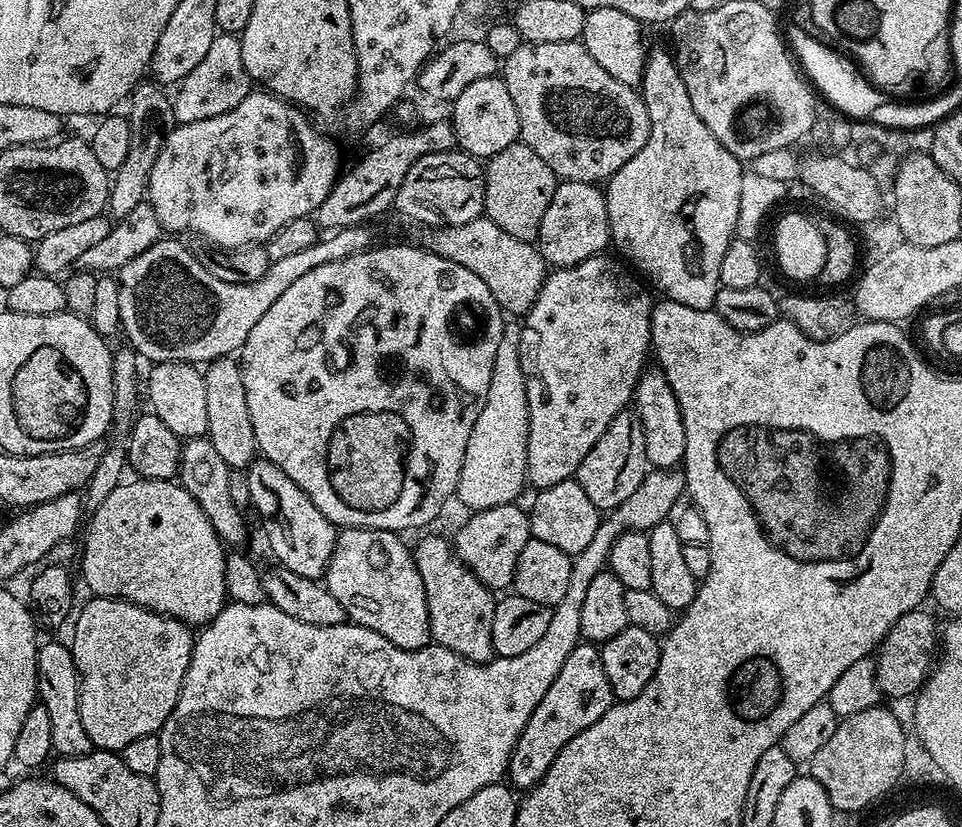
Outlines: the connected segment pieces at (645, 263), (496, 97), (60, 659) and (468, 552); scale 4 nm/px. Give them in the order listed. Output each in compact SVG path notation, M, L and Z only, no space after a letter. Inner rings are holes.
M656 48L653 52L651 49L647 53L644 61L644 77L638 91L644 100L646 114L650 114L650 134L646 138L646 146L642 146L642 150L638 150L638 154L634 154L634 158L630 158L630 162L626 162L626 166L622 166L615 172L608 179L606 187L603 189L603 194L606 198L606 214L610 222L610 240L614 248L616 244L617 250L615 249L615 251L657 293L660 291L659 295L661 297L673 300L674 302L682 302L682 306L694 306L694 310L709 310L715 305L716 295L721 287L720 271L722 270L722 257L726 254L726 246L730 246L730 242L736 236L738 206L742 198L742 178L744 177L746 168L737 156L730 154L730 150L726 150L726 146L722 146L722 142L718 142L718 138L714 138L714 134L710 134L710 126L706 126L706 122L702 122L702 118L698 118L698 110L694 110L694 102L690 102L690 94L686 94L686 82L682 82L680 71L671 51L663 52L662 49Z
M499 75L478 78L478 82L466 86L466 90L451 101L450 108L450 123L459 151L469 156L490 158L520 140L518 110L514 110L514 98L510 98L510 90L506 90L506 82Z
M52 640L49 644L41 643L36 650L36 694L38 702L46 706L54 742L52 751L57 757L85 756L94 750L86 726L82 726L80 713L80 676L76 673L72 649L67 643L59 644Z
M519 503L503 504L487 508L481 512L473 511L472 516L456 532L454 547L457 556L487 588L507 589L514 578L514 566L518 566L518 554L530 539L532 531L528 525L527 511Z

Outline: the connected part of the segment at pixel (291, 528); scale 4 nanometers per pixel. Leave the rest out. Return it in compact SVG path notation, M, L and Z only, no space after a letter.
M257 458L248 465L246 475L252 499L251 507L256 508L261 522L264 523L264 536L268 539L269 550L276 555L275 563L286 570L294 570L294 574L302 574L302 578L320 580L324 571L328 569L328 560L332 557L332 549L336 546L337 525L331 524L322 514L322 510L318 510L318 506L314 506L314 502L310 502L307 494L298 486L294 486L289 476L283 470L278 470L274 462Z

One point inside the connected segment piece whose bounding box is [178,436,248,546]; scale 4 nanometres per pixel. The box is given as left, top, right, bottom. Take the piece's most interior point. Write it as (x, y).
(202, 473)

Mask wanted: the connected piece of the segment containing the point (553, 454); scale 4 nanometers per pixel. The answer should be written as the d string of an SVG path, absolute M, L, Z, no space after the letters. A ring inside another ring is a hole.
M608 255L591 256L586 262L549 271L534 306L522 320L520 361L528 403L527 483L536 490L558 486L558 482L575 477L582 458L606 434L606 426L633 403L636 383L650 360L653 293L633 275L623 259Z

